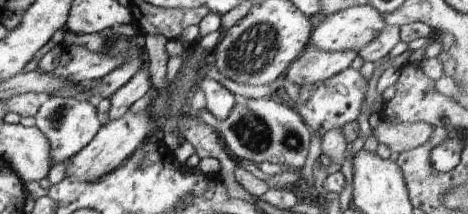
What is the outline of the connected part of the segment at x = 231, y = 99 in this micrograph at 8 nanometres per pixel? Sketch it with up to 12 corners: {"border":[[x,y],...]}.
{"border":[[211,78],[198,80],[206,109],[225,120],[237,96]]}

